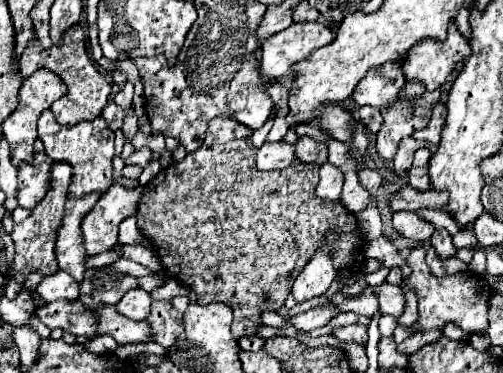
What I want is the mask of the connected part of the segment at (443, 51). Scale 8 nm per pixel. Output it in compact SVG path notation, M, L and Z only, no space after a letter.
M456 24L450 26L450 36L446 42L438 44L426 40L410 50L410 56L404 60L402 70L408 82L422 82L428 90L440 88L448 82L456 66L472 54L468 40L458 32Z

